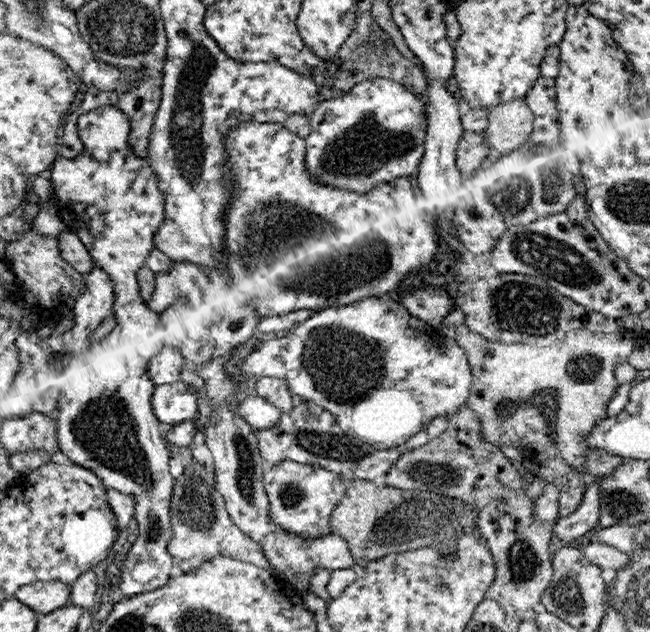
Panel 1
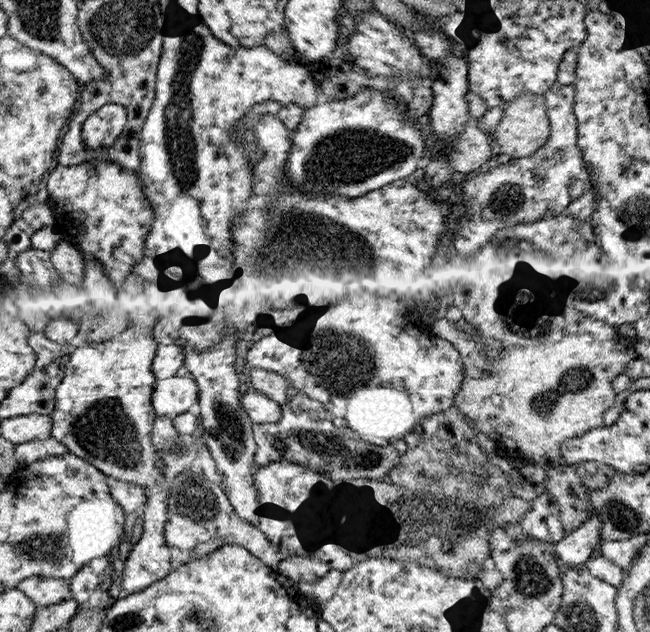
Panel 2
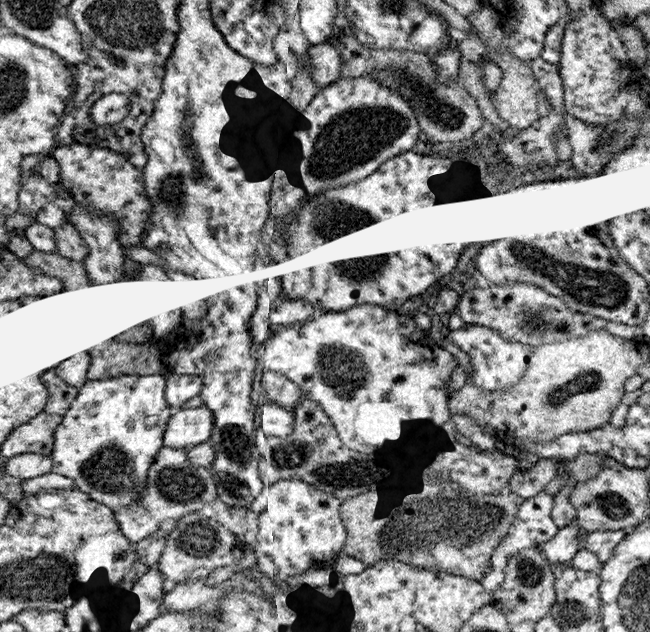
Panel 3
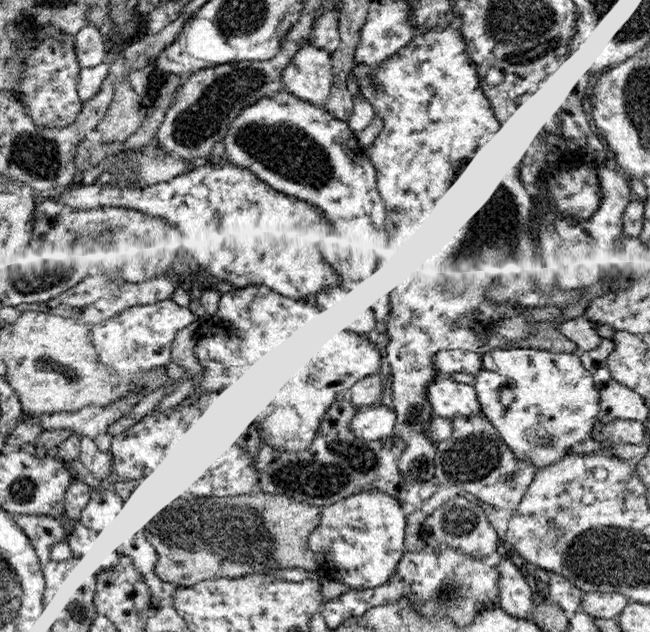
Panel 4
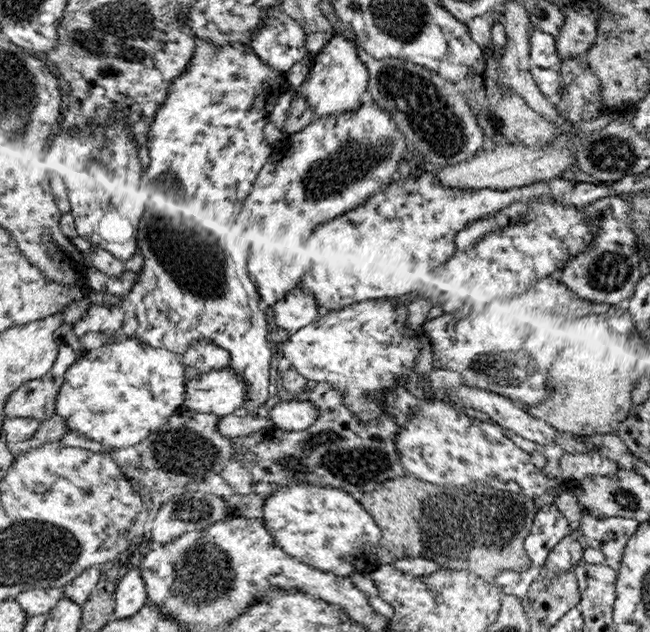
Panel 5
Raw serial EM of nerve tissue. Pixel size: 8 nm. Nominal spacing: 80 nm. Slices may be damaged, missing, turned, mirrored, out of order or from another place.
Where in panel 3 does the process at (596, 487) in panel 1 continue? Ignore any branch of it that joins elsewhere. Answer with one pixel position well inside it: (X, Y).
(561, 550)

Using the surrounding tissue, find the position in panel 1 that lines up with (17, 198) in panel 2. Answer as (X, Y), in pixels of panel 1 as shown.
(22, 187)

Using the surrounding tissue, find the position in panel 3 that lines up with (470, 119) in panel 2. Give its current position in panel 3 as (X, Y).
(463, 87)

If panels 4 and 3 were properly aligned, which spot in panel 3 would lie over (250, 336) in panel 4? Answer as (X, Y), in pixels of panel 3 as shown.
(385, 358)

